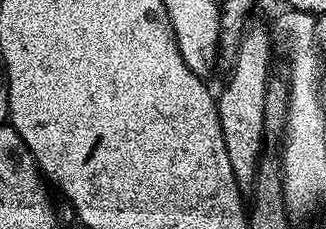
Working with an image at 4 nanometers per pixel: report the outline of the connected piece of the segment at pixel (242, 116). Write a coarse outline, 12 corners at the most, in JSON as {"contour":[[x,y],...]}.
{"contour":[[245,27],[216,96],[241,193],[265,151],[272,36]]}

